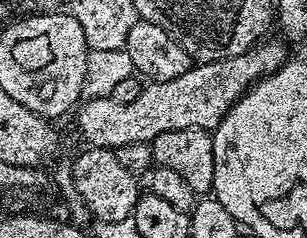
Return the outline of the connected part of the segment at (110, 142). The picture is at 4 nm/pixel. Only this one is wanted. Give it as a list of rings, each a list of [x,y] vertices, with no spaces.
[[[263,39],[244,54],[236,54],[227,60],[213,60],[210,64],[195,63],[184,74],[180,74],[180,78],[172,78],[168,82],[155,80],[147,83],[142,89],[140,98],[127,104],[116,102],[109,96],[87,99],[77,109],[78,128],[82,131],[83,138],[87,140],[85,143],[91,148],[113,150],[129,143],[150,144],[157,136],[168,130],[217,128],[228,114],[230,107],[248,89],[254,87],[263,76],[272,75],[286,60],[287,45],[281,39],[278,39],[279,41],[270,39]]]

